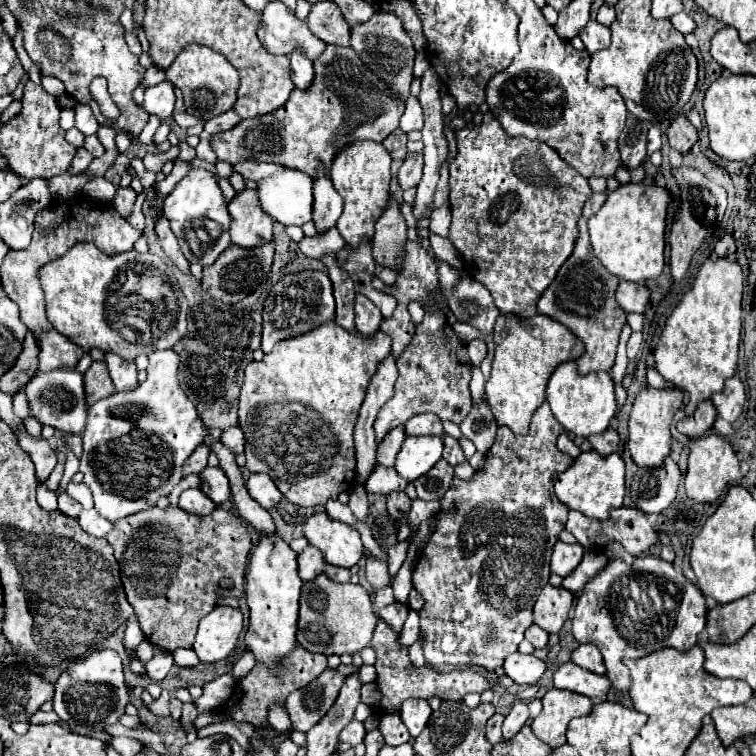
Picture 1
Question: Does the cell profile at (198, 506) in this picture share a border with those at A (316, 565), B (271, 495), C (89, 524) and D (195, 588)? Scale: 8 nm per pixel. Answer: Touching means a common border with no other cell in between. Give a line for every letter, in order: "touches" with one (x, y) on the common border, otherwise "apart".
A: apart
B: apart
C: apart
D: touches (196, 513)

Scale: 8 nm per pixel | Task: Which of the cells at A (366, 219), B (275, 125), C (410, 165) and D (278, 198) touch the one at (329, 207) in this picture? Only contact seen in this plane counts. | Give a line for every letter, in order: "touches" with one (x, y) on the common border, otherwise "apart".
A: touches (340, 198)
B: touches (318, 171)
C: apart
D: touches (312, 200)

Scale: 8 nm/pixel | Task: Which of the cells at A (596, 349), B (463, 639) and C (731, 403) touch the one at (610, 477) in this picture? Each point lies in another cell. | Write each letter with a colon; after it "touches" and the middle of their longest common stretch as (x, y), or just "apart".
A: apart
B: touches (553, 487)
C: apart

